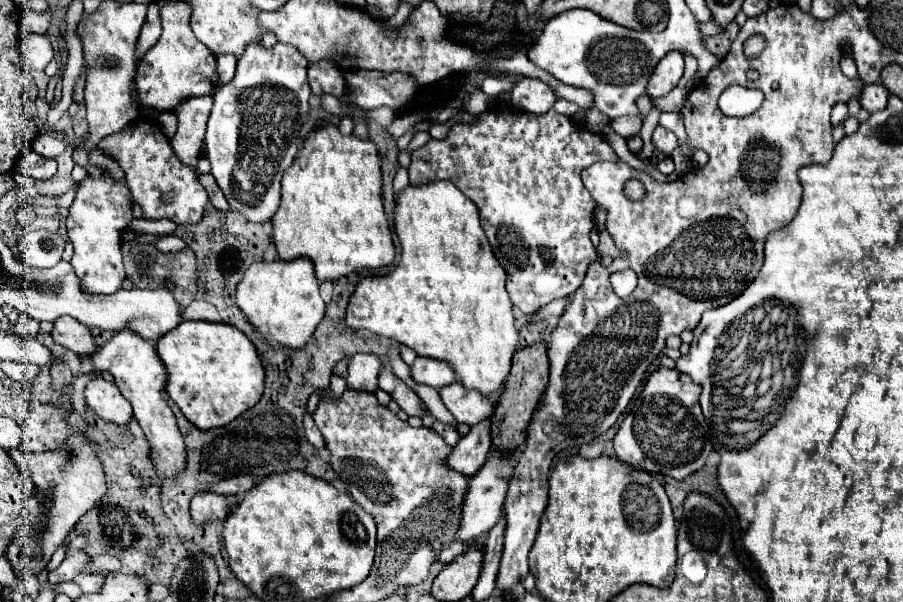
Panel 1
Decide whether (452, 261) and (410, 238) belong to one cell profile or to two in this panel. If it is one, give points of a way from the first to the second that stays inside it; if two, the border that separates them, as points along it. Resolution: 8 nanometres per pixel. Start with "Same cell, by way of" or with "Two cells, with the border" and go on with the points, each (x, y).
Same cell, by way of (445, 265), (416, 244)

